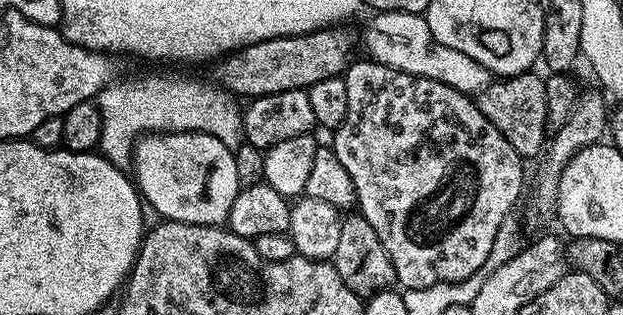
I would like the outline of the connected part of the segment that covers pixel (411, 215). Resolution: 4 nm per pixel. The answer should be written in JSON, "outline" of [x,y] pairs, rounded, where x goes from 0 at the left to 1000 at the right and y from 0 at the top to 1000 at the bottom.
{"outline":[[[589,181],[579,187],[579,200],[567,197],[551,235],[559,311],[555,384],[549,384],[549,397],[538,406],[535,429],[539,432],[530,444],[533,483],[539,489],[543,511],[549,511],[555,549],[562,549],[562,575],[568,575],[576,679],[584,683],[587,702],[594,702],[600,740],[607,740],[607,765],[613,765],[632,841],[636,898],[644,914],[676,924],[705,898],[742,892],[759,873],[774,841],[774,829],[787,816],[787,790],[793,790],[793,752],[799,752],[799,727],[806,727],[806,714],[823,679],[822,667],[827,663],[828,641],[841,606],[843,508],[825,473],[825,460],[819,460],[819,448],[812,448],[812,435],[806,435],[806,422],[799,422],[799,410],[793,410],[793,397],[780,384],[777,362],[764,340],[762,311],[746,302],[745,292],[722,270],[709,270],[709,257],[697,257],[690,244],[676,238],[660,238]]]}

